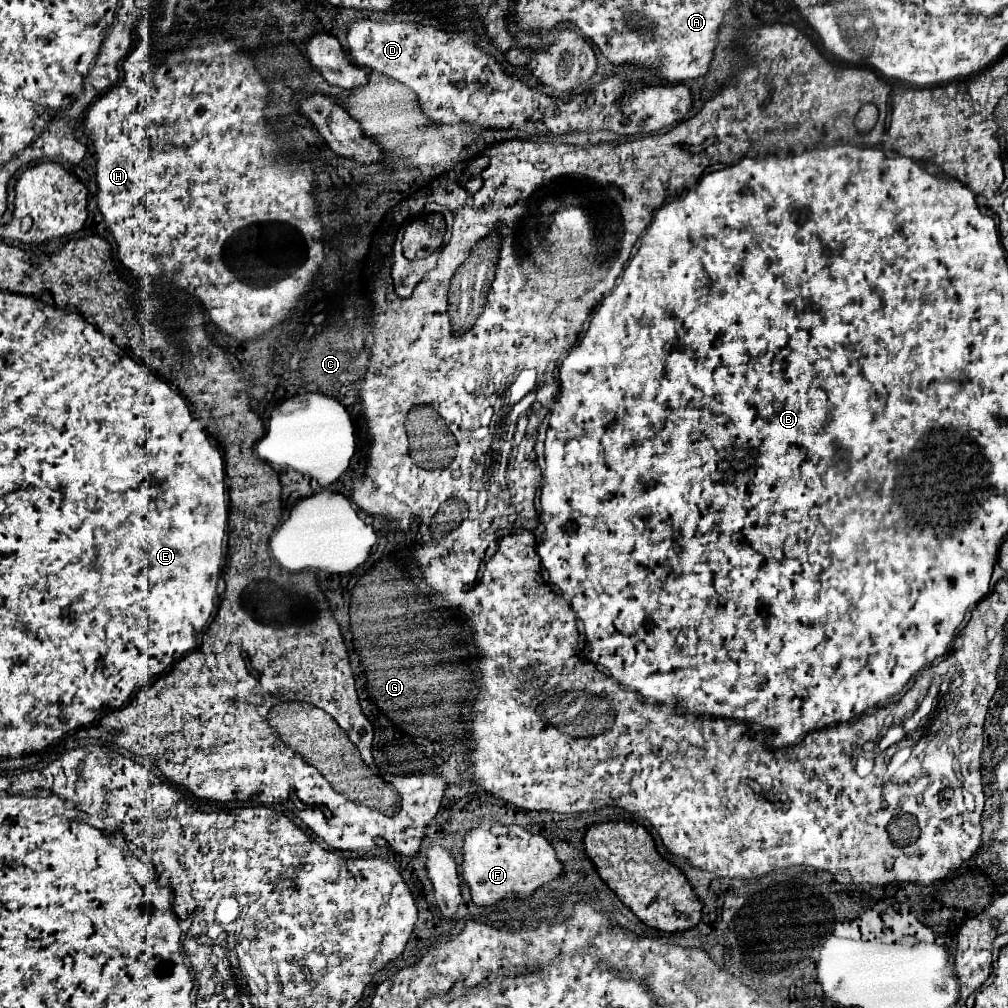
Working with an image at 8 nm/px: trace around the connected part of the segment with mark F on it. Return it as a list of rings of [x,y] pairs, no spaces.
[[[481,821],[479,827],[471,829],[463,837],[463,879],[471,889],[471,897],[475,905],[493,905],[503,897],[529,897],[537,887],[543,883],[549,883],[557,875],[563,873],[563,867],[559,859],[555,857],[555,849],[543,835],[533,835],[525,831],[519,825],[507,825],[507,833],[503,835],[493,835],[491,831],[491,821]]]

